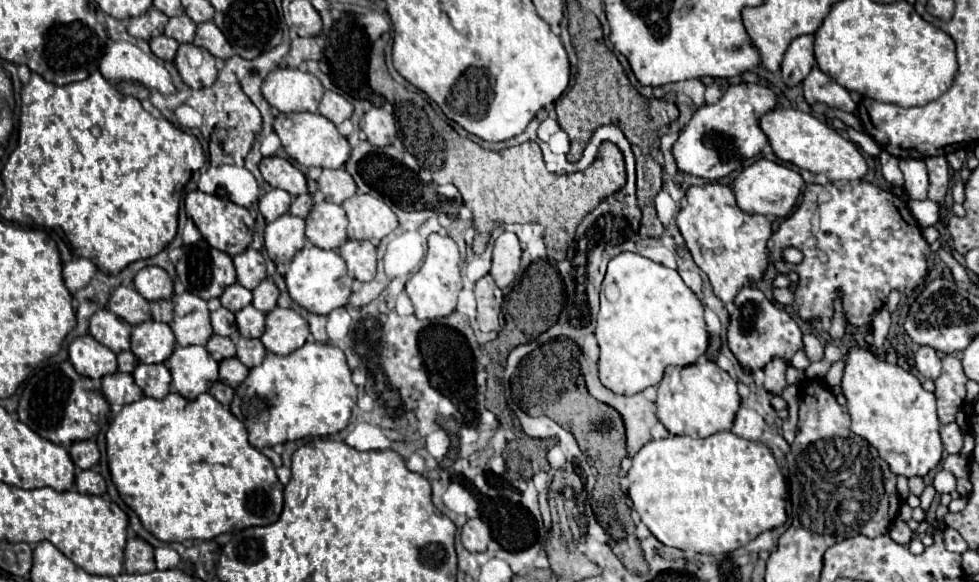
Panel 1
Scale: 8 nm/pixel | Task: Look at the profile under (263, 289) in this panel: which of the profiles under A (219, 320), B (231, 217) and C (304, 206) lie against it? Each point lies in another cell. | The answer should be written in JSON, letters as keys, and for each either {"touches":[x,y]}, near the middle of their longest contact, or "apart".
{"A":"apart","B":"apart","C":"apart"}

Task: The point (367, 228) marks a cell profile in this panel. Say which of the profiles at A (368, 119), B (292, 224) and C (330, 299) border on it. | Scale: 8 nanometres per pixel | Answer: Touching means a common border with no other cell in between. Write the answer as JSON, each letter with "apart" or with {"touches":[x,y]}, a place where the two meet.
{"A":"apart","B":"apart","C":"apart"}

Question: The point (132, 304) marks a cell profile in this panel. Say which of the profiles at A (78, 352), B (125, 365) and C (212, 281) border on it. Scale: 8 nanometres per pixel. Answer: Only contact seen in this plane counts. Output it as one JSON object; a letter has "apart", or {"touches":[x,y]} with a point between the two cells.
{"A":"apart","B":"apart","C":"apart"}

